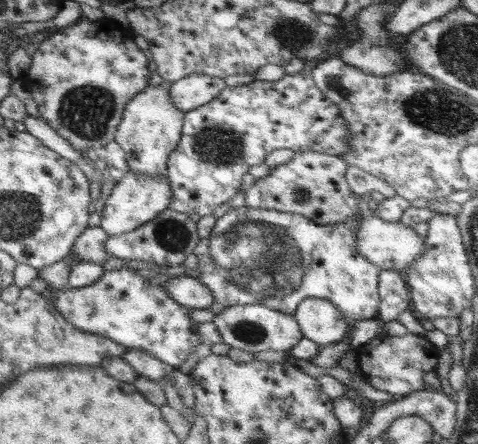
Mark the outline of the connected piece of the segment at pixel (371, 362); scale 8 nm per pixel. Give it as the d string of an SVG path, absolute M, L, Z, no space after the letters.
M381 333L373 342L368 341L357 347L355 354L363 380L374 389L389 394L393 401L404 398L407 394L416 395L417 392L426 390L423 374L435 372L437 368L438 352L421 335L393 337Z

